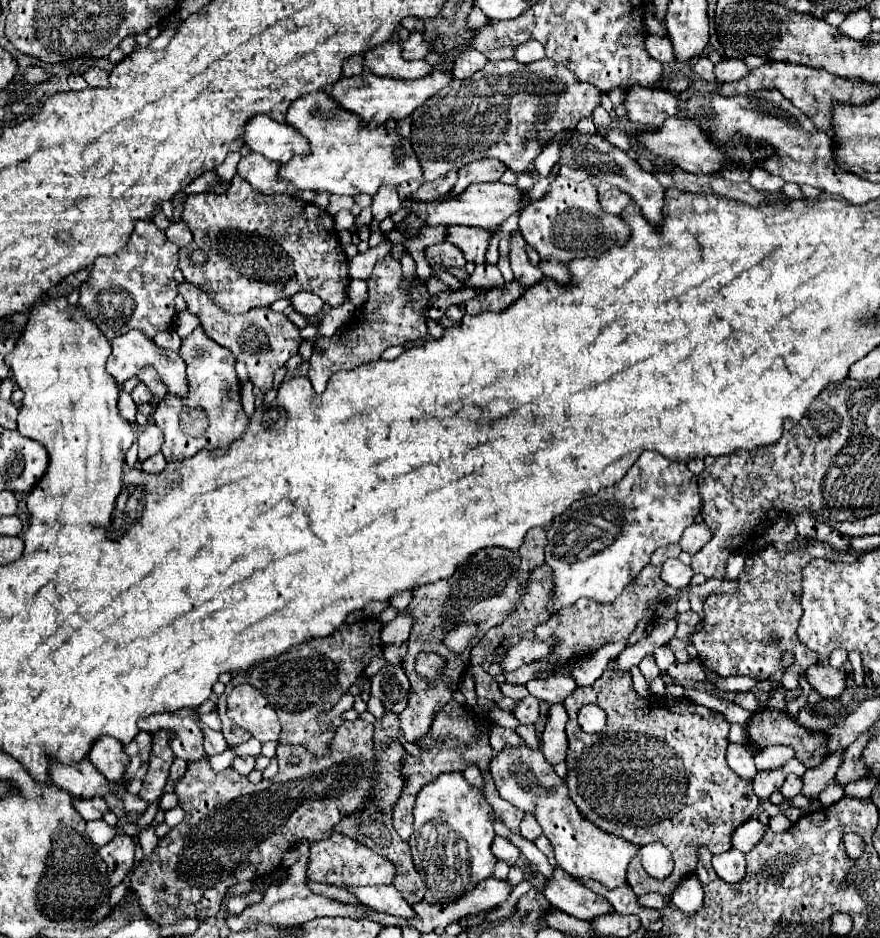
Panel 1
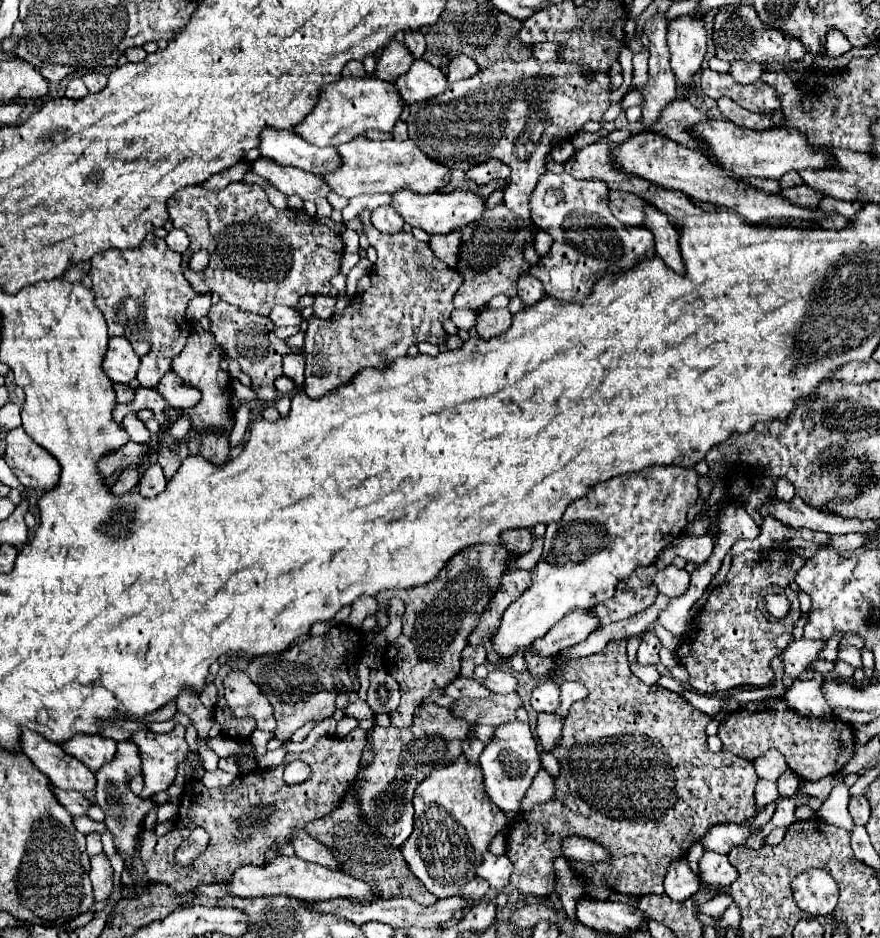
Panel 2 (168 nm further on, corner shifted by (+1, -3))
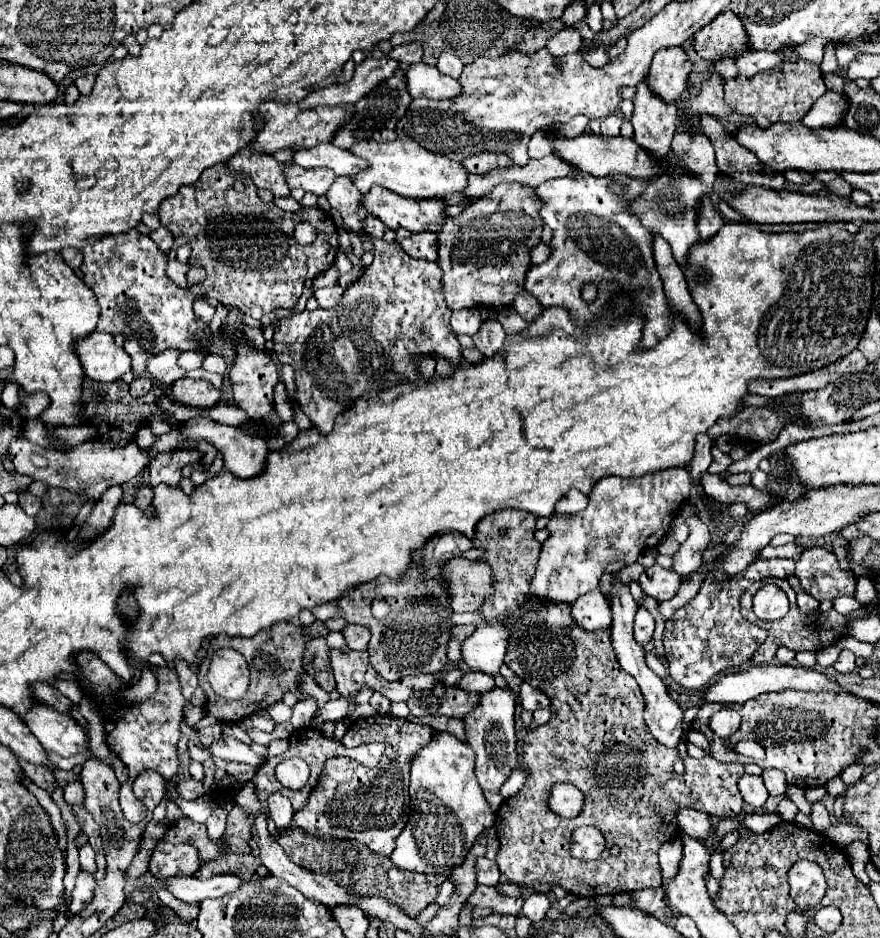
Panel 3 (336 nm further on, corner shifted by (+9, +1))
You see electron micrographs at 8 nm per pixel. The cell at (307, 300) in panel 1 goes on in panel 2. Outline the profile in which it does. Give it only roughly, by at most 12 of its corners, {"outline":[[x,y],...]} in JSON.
{"outline":[[317,296],[315,316],[329,320],[335,314],[337,298]]}

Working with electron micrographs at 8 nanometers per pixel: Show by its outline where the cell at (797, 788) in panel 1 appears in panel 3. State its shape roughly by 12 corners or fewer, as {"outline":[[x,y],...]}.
{"outline":[[763,770],[761,778],[771,796],[785,794],[785,774]]}

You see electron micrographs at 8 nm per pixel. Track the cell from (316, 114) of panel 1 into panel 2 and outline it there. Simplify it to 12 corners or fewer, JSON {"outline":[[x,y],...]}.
{"outline":[[355,138],[325,174],[333,192],[431,194],[451,170],[413,140]]}

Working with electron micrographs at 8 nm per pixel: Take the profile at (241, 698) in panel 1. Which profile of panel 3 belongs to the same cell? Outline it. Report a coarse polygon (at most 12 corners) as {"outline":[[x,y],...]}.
{"outline":[[231,648],[211,658],[215,694],[241,700],[249,688],[245,658]]}

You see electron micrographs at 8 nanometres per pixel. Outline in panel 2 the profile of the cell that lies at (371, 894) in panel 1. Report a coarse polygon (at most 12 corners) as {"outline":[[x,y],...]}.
{"outline":[[297,856],[241,866],[227,896],[309,902],[379,896],[367,882]]}

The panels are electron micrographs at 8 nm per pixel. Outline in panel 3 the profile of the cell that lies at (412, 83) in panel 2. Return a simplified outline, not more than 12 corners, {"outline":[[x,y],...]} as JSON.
{"outline":[[411,64],[411,98],[453,98],[461,84],[429,64]]}

